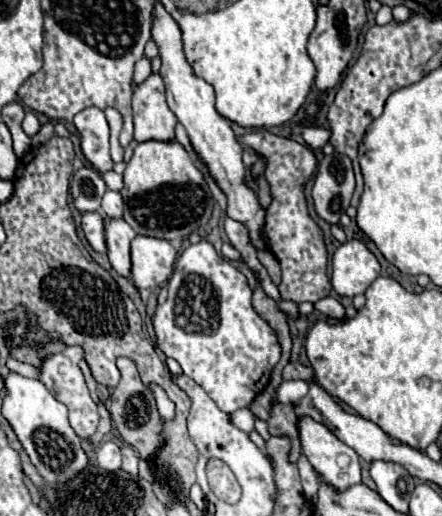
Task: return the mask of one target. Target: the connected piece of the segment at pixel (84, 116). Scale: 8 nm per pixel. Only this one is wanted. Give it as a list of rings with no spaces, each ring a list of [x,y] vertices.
[[[84,108],[74,116],[74,126],[80,132],[80,146],[84,158],[98,170],[112,170],[114,162],[108,152],[108,122],[100,108]]]

